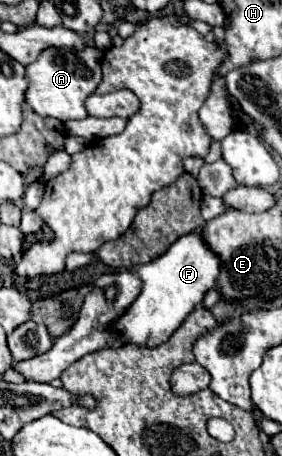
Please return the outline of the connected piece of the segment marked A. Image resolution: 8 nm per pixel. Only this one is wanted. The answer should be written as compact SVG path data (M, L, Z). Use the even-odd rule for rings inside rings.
M86 47L82 51L76 49L44 49L40 57L26 67L26 77L30 81L26 89L26 103L42 117L54 117L58 121L84 119L88 111L84 107L86 97L96 89L102 79L100 73L100 57L102 53L96 47Z

